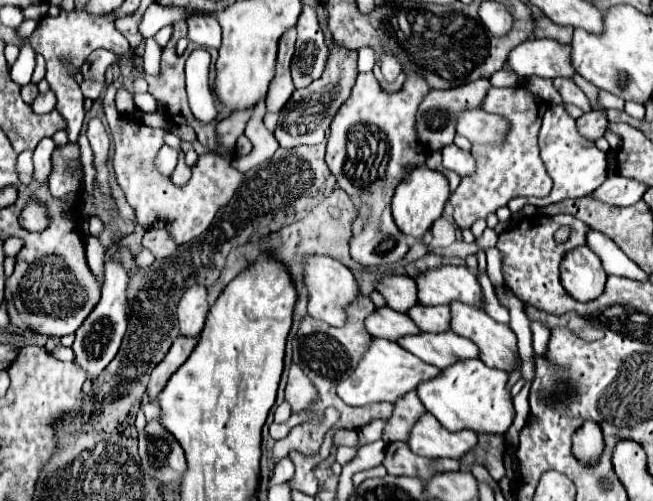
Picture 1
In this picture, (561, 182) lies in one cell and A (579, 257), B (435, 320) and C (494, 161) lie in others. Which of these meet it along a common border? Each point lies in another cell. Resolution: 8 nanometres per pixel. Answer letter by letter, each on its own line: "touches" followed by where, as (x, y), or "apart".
A: apart
B: apart
C: touches (543, 166)

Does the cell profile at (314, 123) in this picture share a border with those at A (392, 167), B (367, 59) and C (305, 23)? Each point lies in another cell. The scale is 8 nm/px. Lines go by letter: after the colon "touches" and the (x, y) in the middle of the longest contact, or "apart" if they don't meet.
A: touches (343, 103)
B: touches (357, 61)
C: touches (321, 73)

